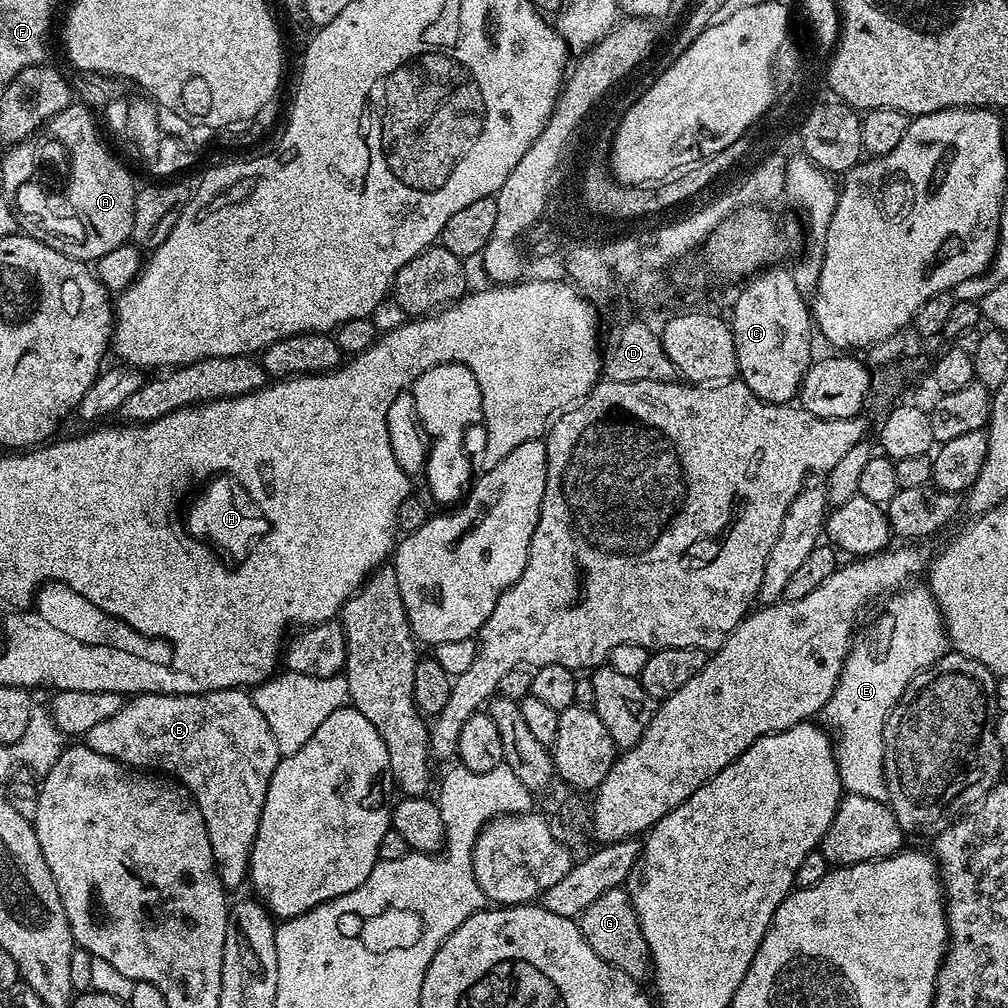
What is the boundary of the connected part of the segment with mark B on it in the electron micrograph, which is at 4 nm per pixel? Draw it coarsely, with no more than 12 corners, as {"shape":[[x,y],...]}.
{"shape":[[245,689],[131,697],[90,750],[175,777],[225,889],[282,757]]}

